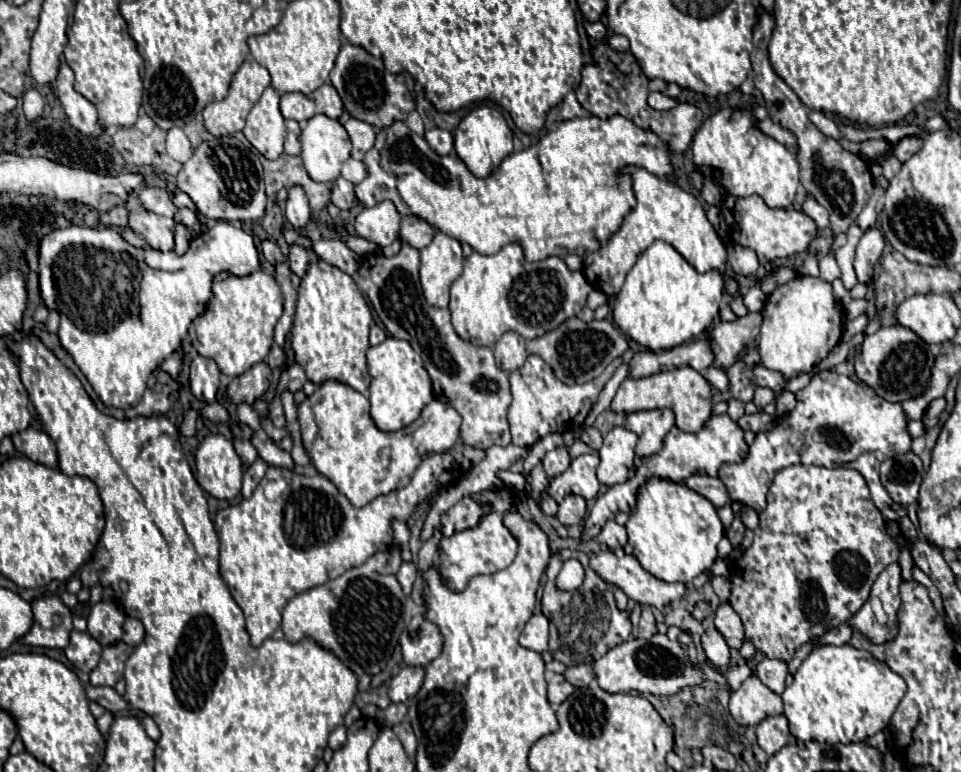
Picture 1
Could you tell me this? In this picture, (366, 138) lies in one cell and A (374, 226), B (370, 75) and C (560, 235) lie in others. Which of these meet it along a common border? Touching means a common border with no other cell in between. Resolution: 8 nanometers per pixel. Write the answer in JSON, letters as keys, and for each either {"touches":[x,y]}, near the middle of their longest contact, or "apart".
{"A":"apart","B":{"touches":[364,120]},"C":{"touches":[372,146]}}

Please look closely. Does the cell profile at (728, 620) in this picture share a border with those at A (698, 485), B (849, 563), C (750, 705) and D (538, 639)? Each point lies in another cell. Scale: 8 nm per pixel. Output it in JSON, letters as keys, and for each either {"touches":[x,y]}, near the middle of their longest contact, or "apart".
{"A":"apart","B":{"touches":[740,617]},"C":"apart","D":"apart"}

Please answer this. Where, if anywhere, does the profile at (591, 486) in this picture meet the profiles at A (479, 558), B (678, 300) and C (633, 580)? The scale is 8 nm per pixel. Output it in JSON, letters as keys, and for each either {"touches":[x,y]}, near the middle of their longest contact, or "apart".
{"A":"apart","B":"apart","C":"apart"}

